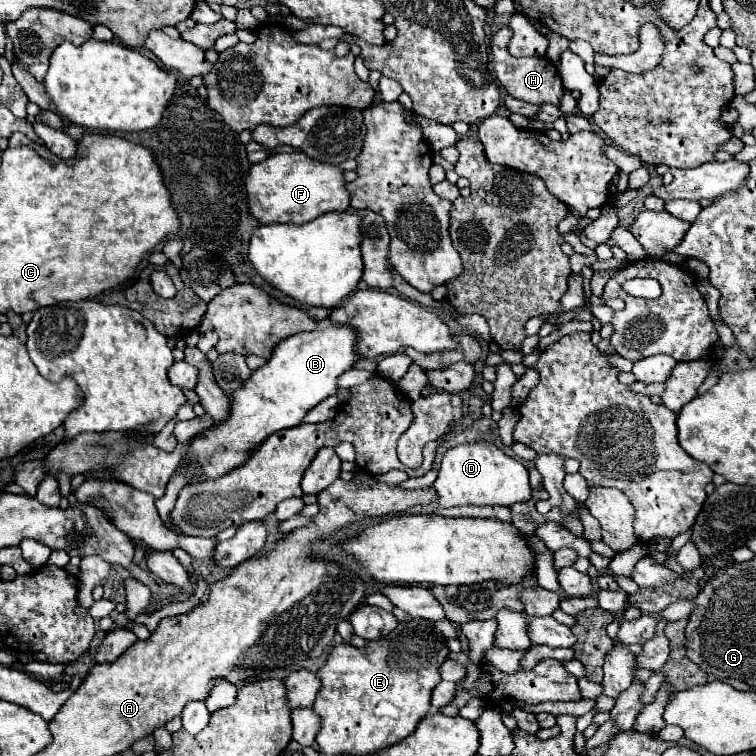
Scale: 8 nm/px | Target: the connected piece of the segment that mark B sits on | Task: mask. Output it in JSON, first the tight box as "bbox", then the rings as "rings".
{"bbox":[189,322,359,480],"rings":[[[329,322],[327,326],[317,328],[313,332],[301,332],[301,334],[281,340],[275,346],[271,358],[265,362],[265,366],[253,370],[251,378],[239,390],[235,390],[231,394],[231,416],[227,418],[227,422],[213,426],[211,430],[203,432],[189,444],[193,462],[203,464],[203,474],[197,480],[217,478],[217,476],[225,474],[227,470],[237,468],[241,462],[245,462],[247,454],[253,448],[257,448],[269,434],[297,426],[313,406],[317,406],[321,400],[337,394],[337,378],[345,370],[353,368],[355,362],[359,360],[357,344],[359,344],[359,338],[357,338],[355,328],[339,324],[339,322]]]}

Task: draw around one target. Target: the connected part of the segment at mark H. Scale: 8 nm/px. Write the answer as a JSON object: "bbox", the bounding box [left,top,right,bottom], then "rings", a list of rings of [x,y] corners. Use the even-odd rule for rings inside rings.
{"bbox":[491,26,565,104],"rings":[[[505,26],[495,34],[495,38],[491,42],[493,70],[495,70],[499,84],[507,90],[507,94],[511,94],[513,98],[519,98],[523,102],[529,102],[529,104],[541,104],[541,102],[559,104],[559,98],[563,96],[565,88],[561,84],[561,76],[557,72],[557,66],[545,56],[543,58],[515,58],[513,54],[507,54],[509,40],[511,40],[511,30]]]}

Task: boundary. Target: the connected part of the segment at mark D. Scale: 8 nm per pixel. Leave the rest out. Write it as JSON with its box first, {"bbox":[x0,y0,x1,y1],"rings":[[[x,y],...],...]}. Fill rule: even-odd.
{"bbox":[433,440,531,506],"rings":[[[477,440],[459,444],[445,452],[439,468],[439,476],[433,484],[437,490],[439,506],[511,506],[515,502],[527,502],[531,498],[531,486],[527,468],[519,462],[509,458],[489,440]]]}

